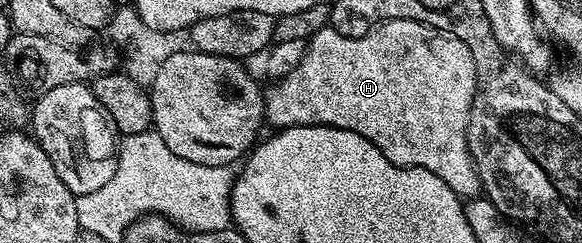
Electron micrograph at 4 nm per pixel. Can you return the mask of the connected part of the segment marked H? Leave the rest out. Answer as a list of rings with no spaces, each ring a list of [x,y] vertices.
[[[386,20],[360,38],[348,38],[336,29],[327,26],[319,30],[309,40],[304,58],[300,58],[300,66],[296,66],[296,70],[292,70],[292,74],[271,83],[269,87],[264,92],[266,98],[264,120],[269,127],[271,124],[271,129],[281,130],[284,128],[298,128],[301,124],[319,124],[329,128],[352,130],[356,134],[368,138],[368,142],[372,142],[372,146],[376,146],[376,150],[380,150],[380,154],[384,154],[384,158],[388,158],[388,162],[392,162],[397,168],[432,170],[432,174],[436,174],[436,178],[442,179],[460,198],[474,198],[482,192],[482,184],[478,180],[478,171],[474,165],[474,159],[471,158],[470,152],[466,148],[468,106],[474,101],[474,91],[478,89],[476,62],[472,62],[472,53],[469,52],[468,46],[464,46],[464,42],[460,42],[460,38],[456,38],[452,34],[441,32],[432,26],[421,24],[415,20]]]

